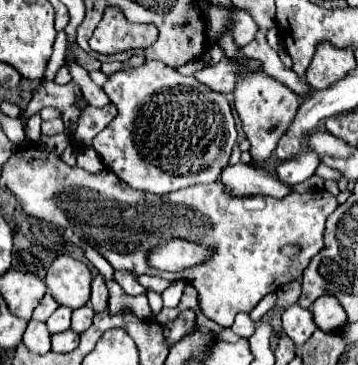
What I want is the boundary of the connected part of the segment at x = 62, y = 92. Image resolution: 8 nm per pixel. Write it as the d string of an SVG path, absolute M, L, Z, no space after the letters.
M42 80L38 88L32 92L32 99L23 111L22 123L26 127L28 119L34 115L34 112L40 112L46 107L54 107L61 112L61 119L65 124L64 133L72 136L78 126L78 114L82 114L80 100L82 100L82 92L74 82L60 86L52 80Z

